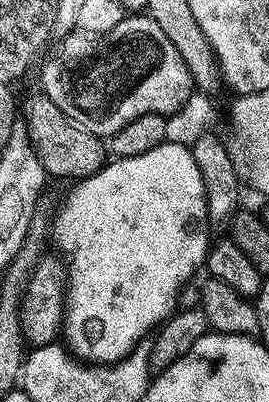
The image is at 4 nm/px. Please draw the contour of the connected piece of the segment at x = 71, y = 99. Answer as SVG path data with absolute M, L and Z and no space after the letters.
M126 16L119 24L115 24L115 28L111 28L111 32L102 34L74 29L60 41L57 54L51 55L41 66L40 89L53 101L55 108L59 108L59 112L92 134L114 134L123 128L123 124L131 124L131 120L136 120L138 116L174 114L195 92L191 72L183 58L151 17Z

